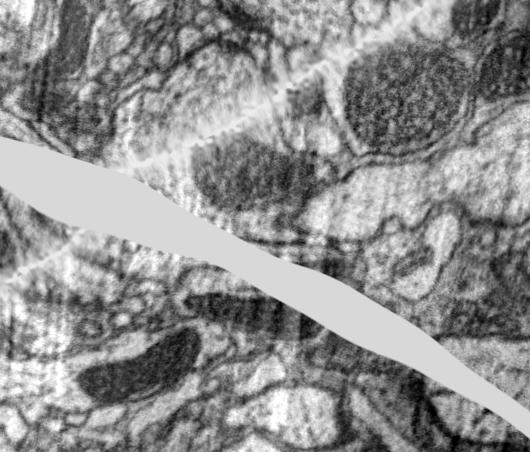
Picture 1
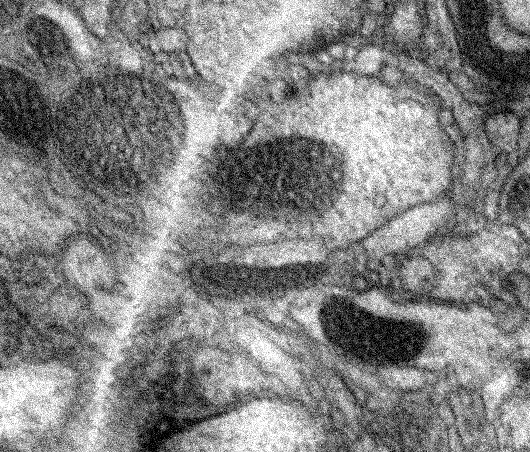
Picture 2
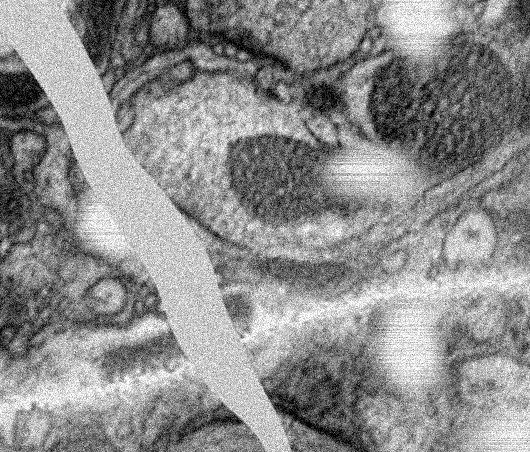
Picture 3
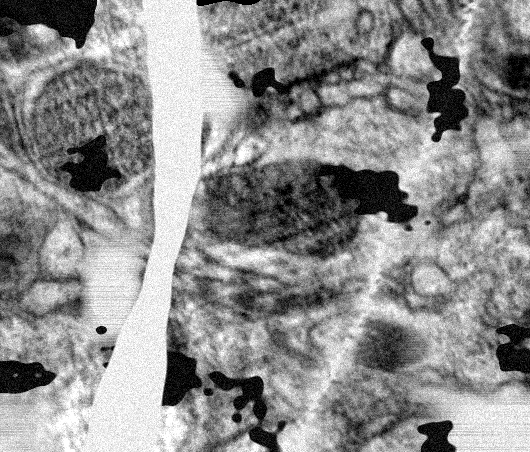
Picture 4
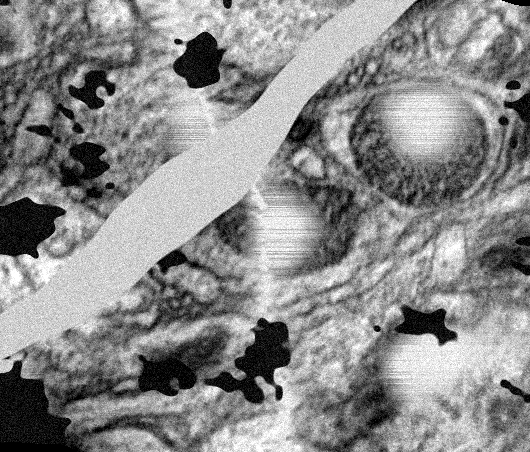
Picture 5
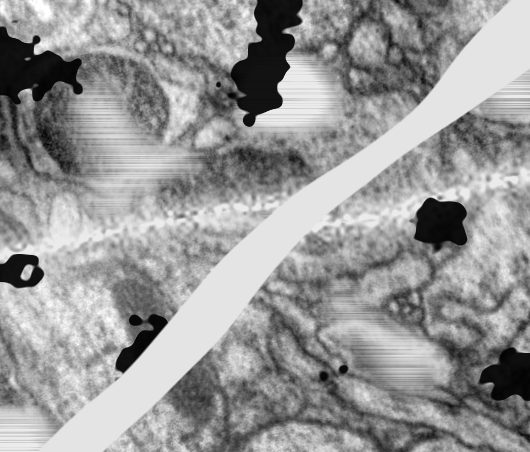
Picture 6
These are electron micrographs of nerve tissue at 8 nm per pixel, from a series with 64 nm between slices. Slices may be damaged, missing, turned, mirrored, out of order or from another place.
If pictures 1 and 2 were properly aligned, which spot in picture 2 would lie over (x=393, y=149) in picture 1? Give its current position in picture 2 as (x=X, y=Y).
(x=135, y=180)

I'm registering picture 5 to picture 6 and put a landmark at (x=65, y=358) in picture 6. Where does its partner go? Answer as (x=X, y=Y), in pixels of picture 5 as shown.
(x=479, y=407)

